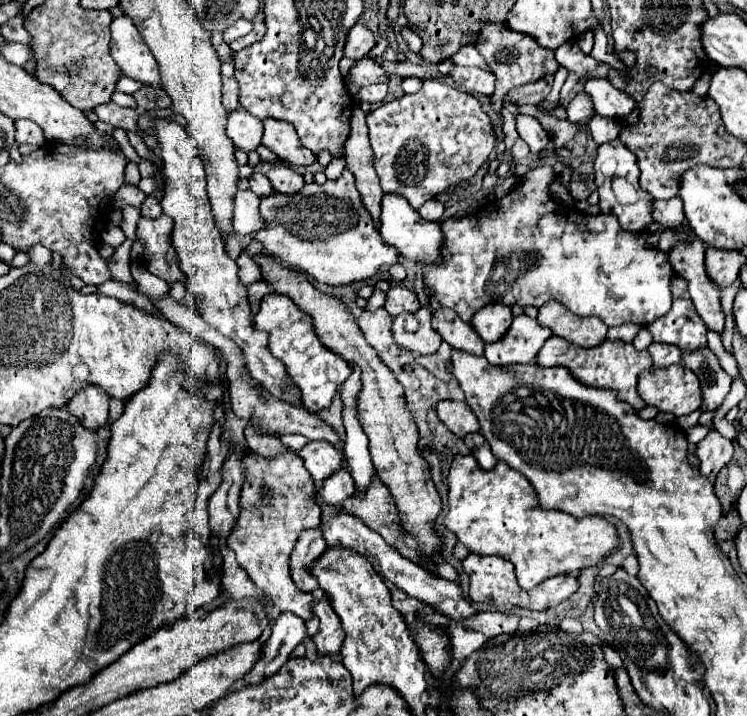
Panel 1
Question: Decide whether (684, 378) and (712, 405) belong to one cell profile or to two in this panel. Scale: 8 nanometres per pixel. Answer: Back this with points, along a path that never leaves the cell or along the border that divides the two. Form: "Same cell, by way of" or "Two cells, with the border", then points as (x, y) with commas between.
Two cells, with the border (682, 364), (692, 369), (699, 378), (703, 392), (703, 402), (700, 408)

